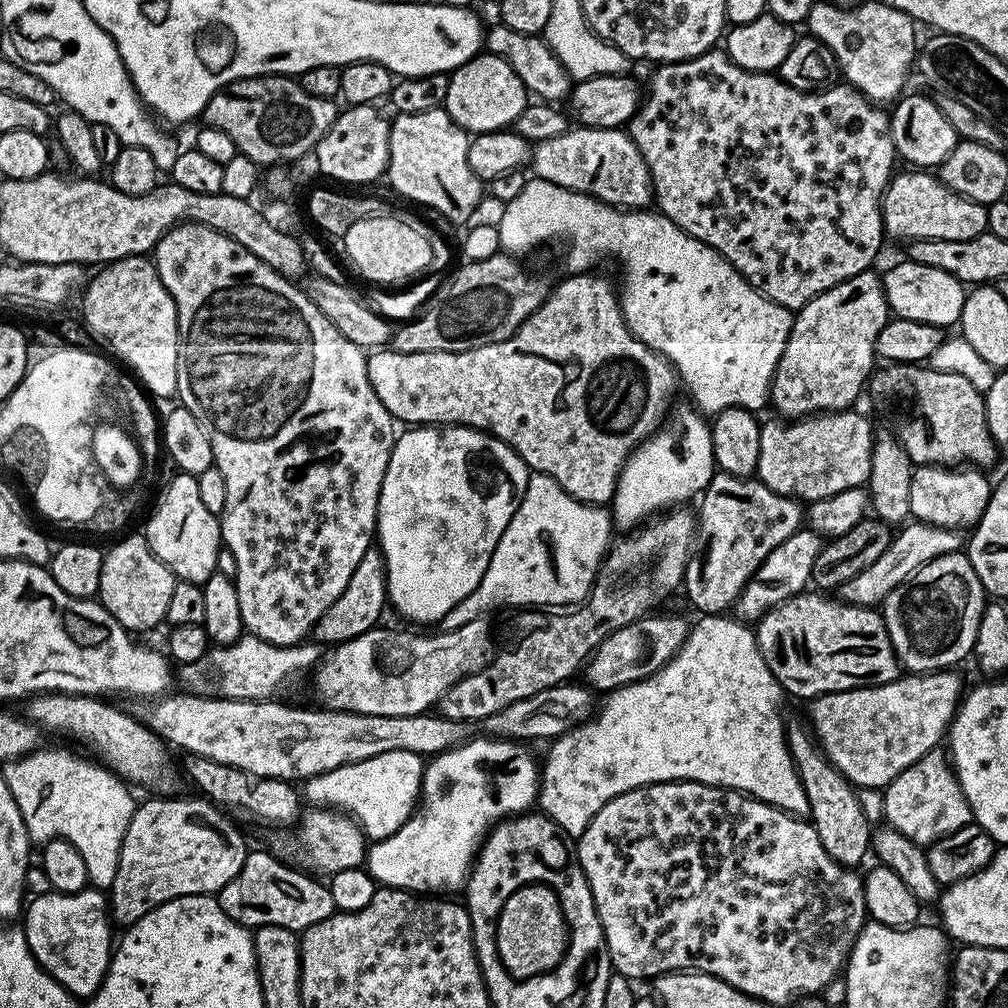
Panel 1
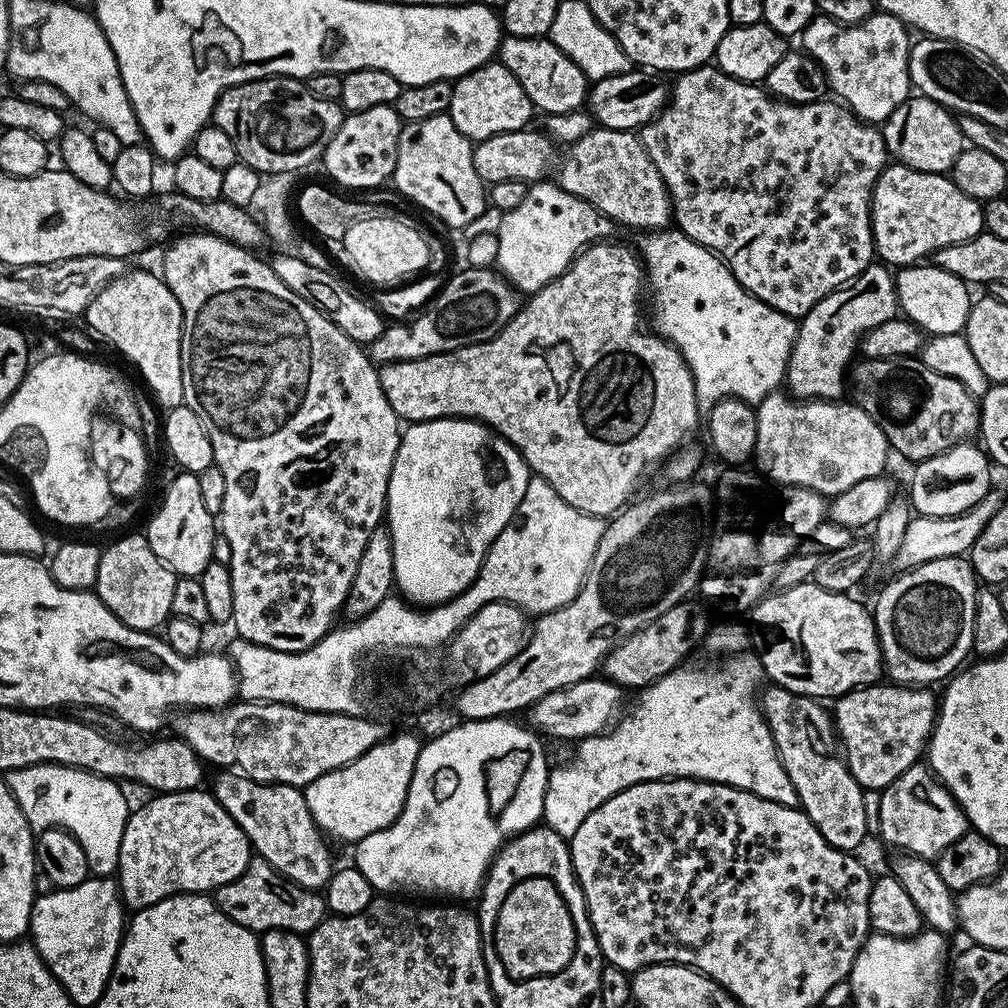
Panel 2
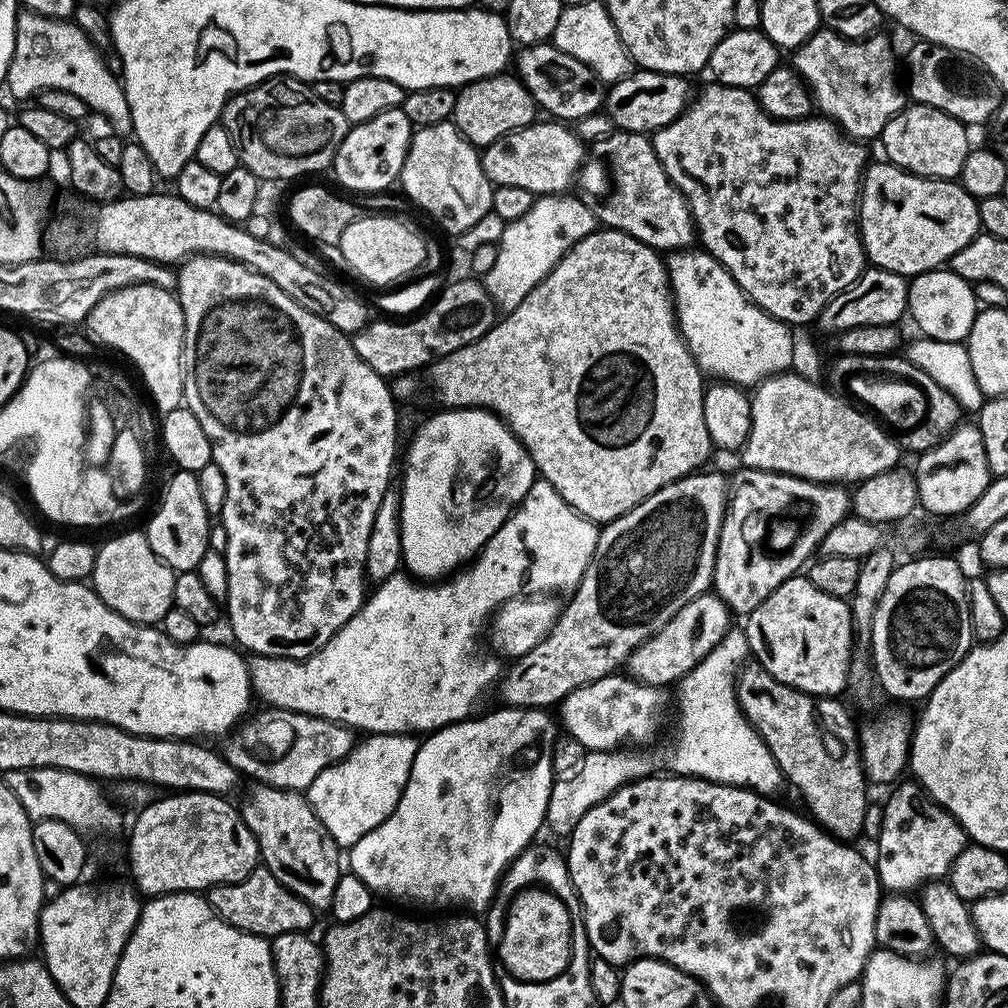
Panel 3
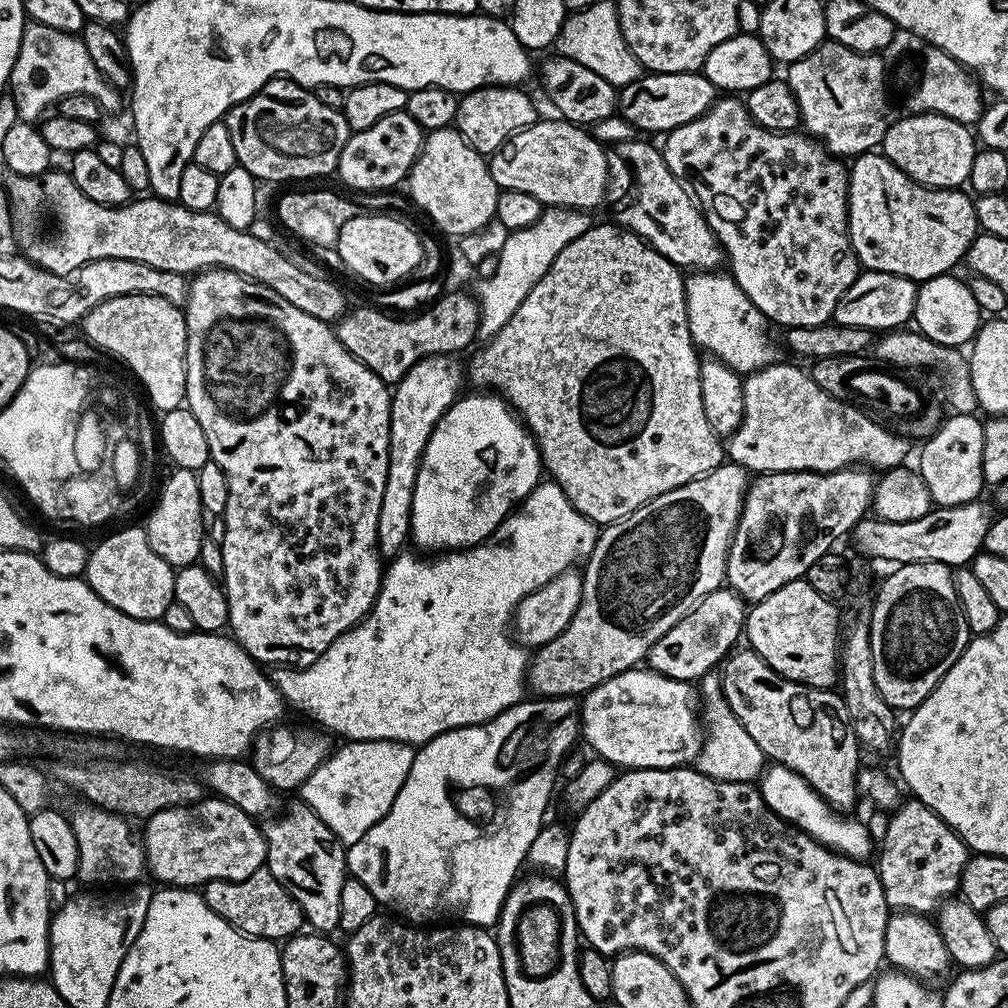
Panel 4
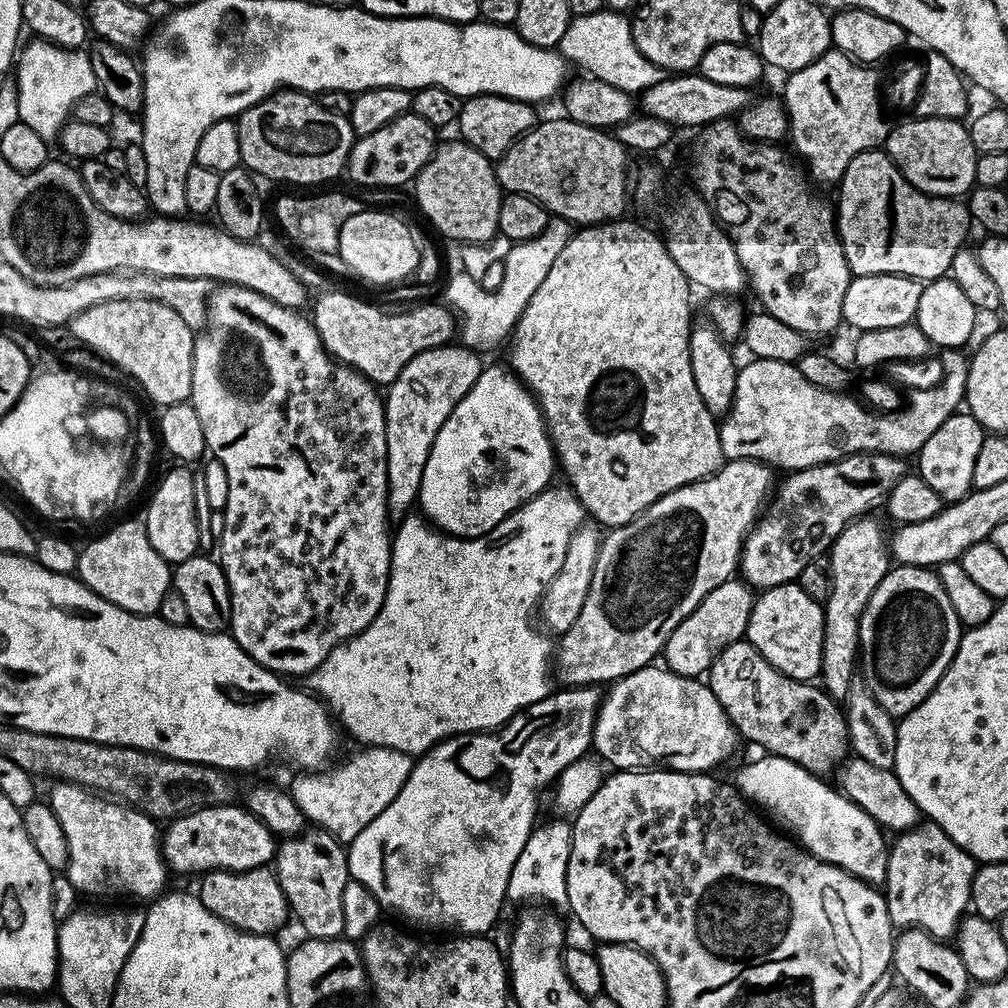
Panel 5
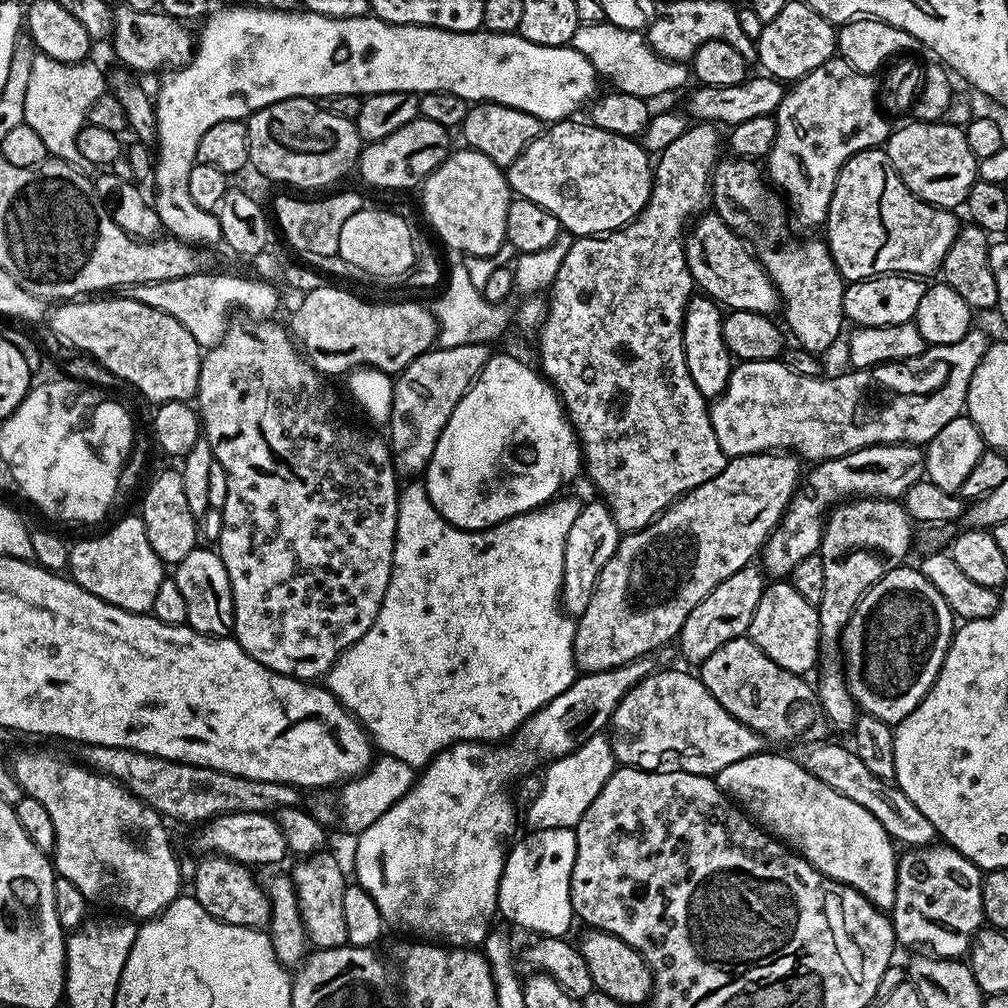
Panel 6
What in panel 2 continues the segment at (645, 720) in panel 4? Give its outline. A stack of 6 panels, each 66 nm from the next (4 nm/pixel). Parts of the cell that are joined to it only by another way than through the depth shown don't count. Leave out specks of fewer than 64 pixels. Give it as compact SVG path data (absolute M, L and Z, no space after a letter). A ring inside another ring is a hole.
M607 678L574 682L574 686L566 686L562 690L554 690L554 694L546 694L546 698L538 698L538 702L527 709L526 720L545 737L557 736L560 740L579 742L588 736L599 736L613 723L620 696L622 689Z

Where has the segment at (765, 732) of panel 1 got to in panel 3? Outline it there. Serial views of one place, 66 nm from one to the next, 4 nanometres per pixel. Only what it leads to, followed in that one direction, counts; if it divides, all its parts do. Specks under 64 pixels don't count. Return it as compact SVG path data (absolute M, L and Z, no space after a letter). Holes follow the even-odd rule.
M733 626L728 633L675 685L674 708L680 713L676 716L676 741L661 754L660 760L665 764L665 769L671 770L678 776L694 776L697 780L712 780L716 784L730 784L738 788L751 788L752 791L760 793L762 796L771 797L772 792L780 788L780 784L785 783L784 773L781 772L774 754L766 746L766 742L761 738L760 732L744 717L744 712L740 709L740 703L736 697L736 678L738 667L743 665L744 659L749 659L748 639L743 627ZM613 750L611 752L588 752L585 760L577 766L576 772L569 774L565 780L557 779L550 790L548 799L547 827L553 828L563 838L571 837L574 826L582 822L582 814L586 814L594 806L598 806L606 798L610 798L625 784L633 784L635 780L643 780L653 775L660 760L652 750Z

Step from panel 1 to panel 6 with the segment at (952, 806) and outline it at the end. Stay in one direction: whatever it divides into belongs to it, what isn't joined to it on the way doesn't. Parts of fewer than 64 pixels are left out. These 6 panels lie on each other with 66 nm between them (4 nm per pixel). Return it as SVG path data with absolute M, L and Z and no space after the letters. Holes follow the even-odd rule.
M940 842L927 846L912 846L899 853L896 861L896 893L890 909L892 929L896 931L896 943L912 950L923 950L933 956L945 958L967 957L979 931L985 927L984 891L985 873L970 862L957 848Z

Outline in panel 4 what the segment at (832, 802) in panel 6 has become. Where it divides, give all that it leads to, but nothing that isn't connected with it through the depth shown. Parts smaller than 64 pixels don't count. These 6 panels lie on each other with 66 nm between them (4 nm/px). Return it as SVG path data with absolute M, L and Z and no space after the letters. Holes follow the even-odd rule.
M773 763L759 777L758 787L771 812L781 816L787 824L793 824L801 832L812 836L819 844L825 844L827 848L839 852L841 856L849 856L851 860L867 861L871 852L873 855L874 844L872 848L872 836L868 833L867 826L851 820L848 817L851 815L841 814L833 808L794 770Z

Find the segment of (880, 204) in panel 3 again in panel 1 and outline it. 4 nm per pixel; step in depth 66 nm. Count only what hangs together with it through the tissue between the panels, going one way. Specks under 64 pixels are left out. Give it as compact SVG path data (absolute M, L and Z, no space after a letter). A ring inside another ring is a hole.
M928 170L897 171L884 191L882 211L884 231L903 242L913 240L965 240L988 231L988 210L941 182L939 175Z

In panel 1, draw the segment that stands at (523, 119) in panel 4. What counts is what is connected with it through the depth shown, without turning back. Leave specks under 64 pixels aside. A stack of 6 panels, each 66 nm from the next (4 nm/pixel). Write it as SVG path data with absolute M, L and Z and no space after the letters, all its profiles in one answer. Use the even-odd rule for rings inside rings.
M487 50L455 68L448 81L450 90L446 90L443 109L459 128L469 134L511 129L518 114L522 114L522 110L530 102L530 93L522 78L518 78L518 74L510 70L510 62Z

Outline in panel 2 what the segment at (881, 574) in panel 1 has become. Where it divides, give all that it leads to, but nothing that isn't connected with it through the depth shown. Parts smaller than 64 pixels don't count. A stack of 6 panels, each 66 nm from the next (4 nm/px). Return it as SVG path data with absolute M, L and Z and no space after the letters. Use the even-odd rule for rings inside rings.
M989 490L986 498L982 498L982 502L978 502L961 516L934 518L933 516L913 515L906 526L906 538L902 538L902 544L898 546L896 556L890 562L891 567L896 567L895 571L901 573L922 566L926 562L934 562L938 558L967 557L972 551L978 534L986 530L990 518L994 518L996 511L1006 503L1006 496L996 491Z

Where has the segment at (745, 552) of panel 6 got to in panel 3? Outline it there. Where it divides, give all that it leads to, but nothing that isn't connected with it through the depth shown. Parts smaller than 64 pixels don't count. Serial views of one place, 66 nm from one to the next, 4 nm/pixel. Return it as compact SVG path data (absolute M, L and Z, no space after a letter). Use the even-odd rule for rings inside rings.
M697 470L690 476L662 486L662 490L638 502L634 510L600 528L598 546L594 546L594 554L582 574L580 584L567 597L568 604L566 600L550 634L546 634L546 638L542 638L542 642L538 642L530 654L511 661L512 669L503 673L498 689L504 699L501 701L507 707L548 710L559 705L566 694L590 682L598 682L598 678L613 675L619 669L616 667L619 664L621 667L639 644L662 630L662 626L666 626L666 622L670 622L670 618L674 618L674 614L678 614L686 602L711 589L730 484L722 473L708 471Z

